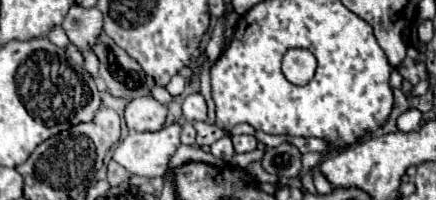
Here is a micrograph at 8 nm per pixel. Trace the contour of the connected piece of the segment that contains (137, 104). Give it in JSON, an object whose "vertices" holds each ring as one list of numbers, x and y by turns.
{"vertices":[[138,97,126,105,126,125,130,131,158,131,166,121,168,109,154,97]]}

